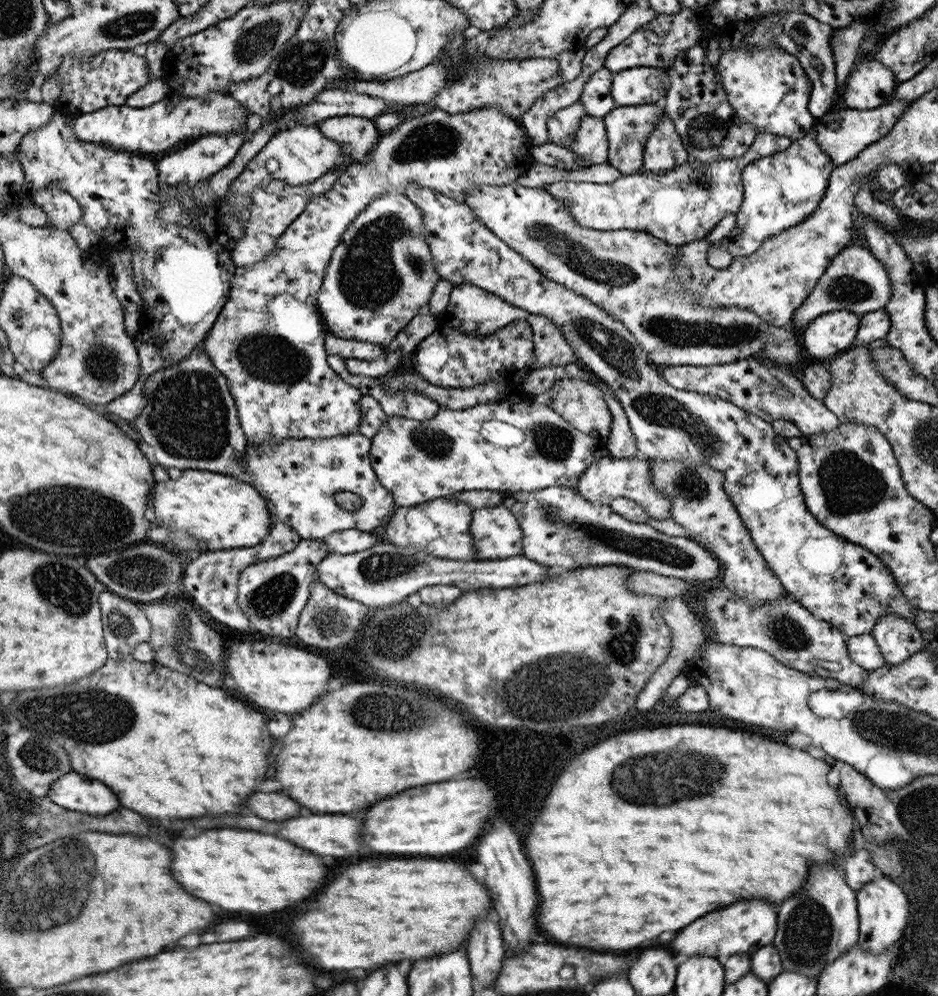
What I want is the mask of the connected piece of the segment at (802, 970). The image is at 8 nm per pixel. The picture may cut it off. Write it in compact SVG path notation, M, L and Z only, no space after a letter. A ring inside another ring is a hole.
M828 862L820 866L812 866L810 878L806 886L802 888L800 894L784 902L778 910L778 930L771 943L778 951L780 963L784 972L796 972L806 977L817 978L824 968L838 960L839 956L846 954L859 938L859 913L858 900L856 899L855 890L852 890L842 876L838 875L838 865Z

